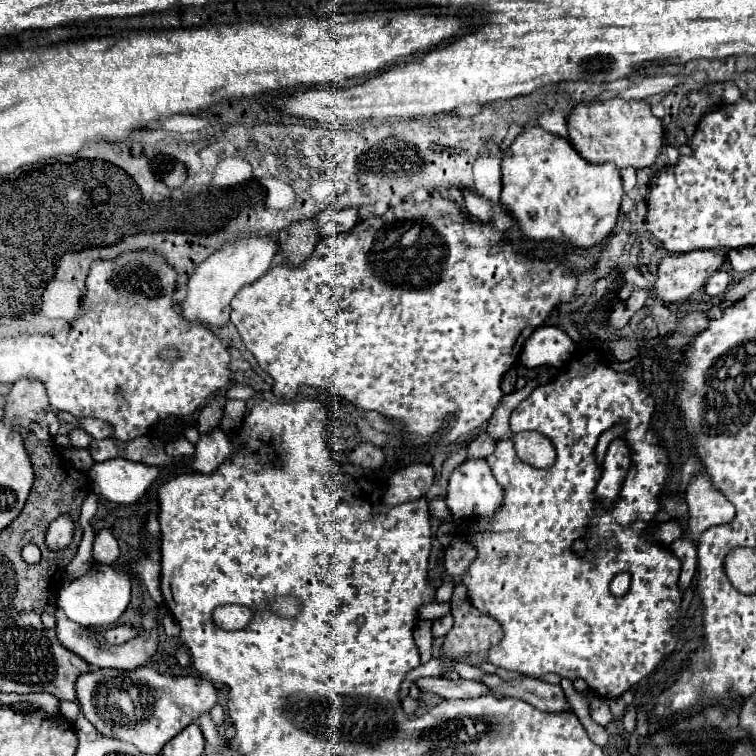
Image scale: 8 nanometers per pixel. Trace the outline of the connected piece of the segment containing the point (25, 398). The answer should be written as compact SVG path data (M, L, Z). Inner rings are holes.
M18 380L4 396L4 422L32 430L38 440L46 442L58 434L58 418L48 404L46 388L36 380Z

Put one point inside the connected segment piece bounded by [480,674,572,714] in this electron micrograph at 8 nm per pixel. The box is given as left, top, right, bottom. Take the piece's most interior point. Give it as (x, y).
(547, 697)

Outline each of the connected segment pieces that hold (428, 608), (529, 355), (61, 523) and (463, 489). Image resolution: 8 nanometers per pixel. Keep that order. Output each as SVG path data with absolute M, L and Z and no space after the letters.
M430 602L430 604L424 604L420 610L418 610L418 618L420 620L436 620L444 614L450 612L450 604L438 604L438 602Z
M542 326L532 336L526 338L520 364L524 368L538 368L538 366L554 366L562 368L574 352L574 342L568 334L556 326Z
M70 514L58 516L46 530L46 546L50 550L64 550L74 538L74 522Z
M484 458L464 460L448 480L446 504L454 520L464 516L490 516L502 504L502 486L492 476Z

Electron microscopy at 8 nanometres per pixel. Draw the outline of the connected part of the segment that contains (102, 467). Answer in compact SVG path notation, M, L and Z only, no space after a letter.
M126 458L96 462L88 476L96 494L116 504L134 504L146 496L148 486L158 478L160 466L146 466Z

